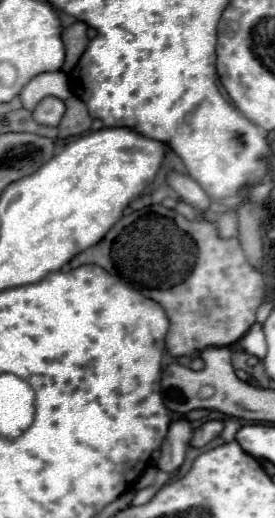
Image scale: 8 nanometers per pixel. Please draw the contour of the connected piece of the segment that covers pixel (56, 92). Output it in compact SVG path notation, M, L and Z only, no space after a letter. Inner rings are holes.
M63 72L39 74L19 94L25 110L35 110L35 106L47 96L55 96L55 98L61 98L61 100L67 100L71 96L67 76Z

